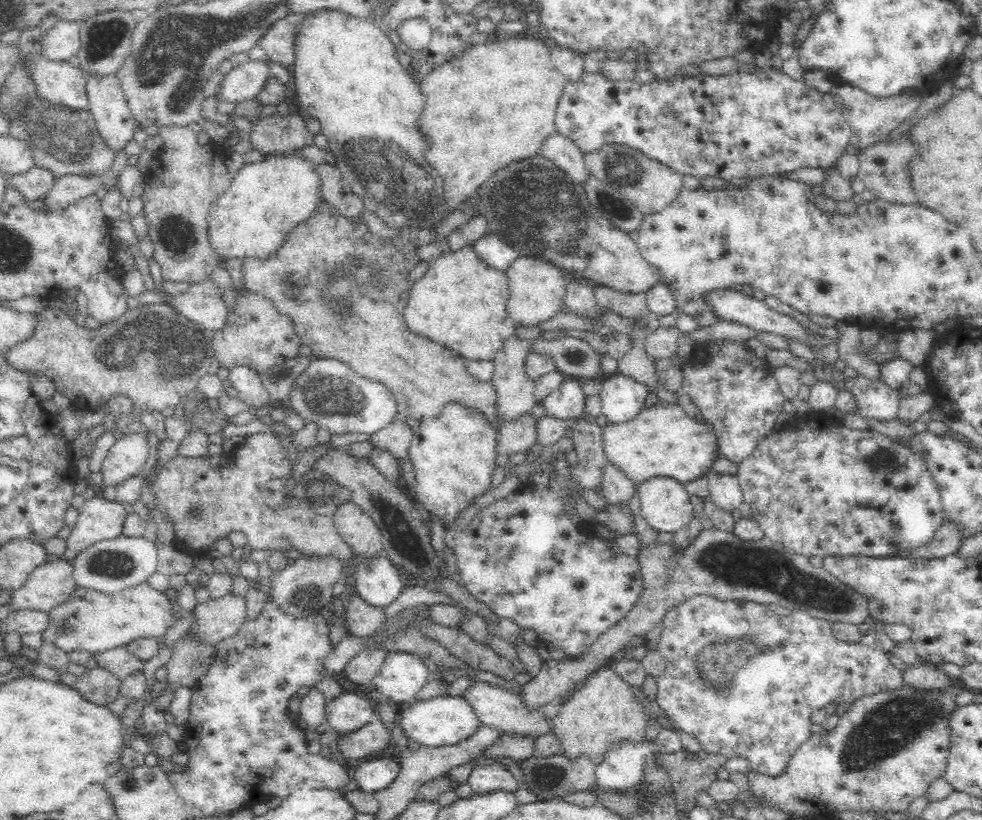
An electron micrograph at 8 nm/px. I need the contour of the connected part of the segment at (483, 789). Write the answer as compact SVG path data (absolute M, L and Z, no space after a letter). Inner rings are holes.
M497 762L490 765L477 765L472 768L467 783L476 794L486 794L494 790L515 792L519 787L508 767Z

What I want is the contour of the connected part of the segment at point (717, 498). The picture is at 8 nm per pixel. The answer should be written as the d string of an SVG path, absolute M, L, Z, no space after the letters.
M708 473L709 498L711 502L726 512L739 513L743 503L743 493L737 476Z

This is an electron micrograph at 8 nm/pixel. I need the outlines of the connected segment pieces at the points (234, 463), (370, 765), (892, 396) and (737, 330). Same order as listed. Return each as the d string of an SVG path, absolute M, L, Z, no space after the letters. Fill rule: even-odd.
M258 432L247 436L231 452L225 463L218 466L211 465L208 459L202 457L185 457L176 455L170 459L158 472L156 482L152 484L155 499L152 508L158 510L174 526L173 545L177 550L194 556L198 552L210 550L210 546L216 540L228 537L231 532L242 532L245 534L247 543L252 551L295 550L303 557L318 556L319 558L336 558L342 562L350 559L354 554L352 550L342 541L336 531L331 515L317 514L312 508L306 508L306 512L296 512L296 516L290 516L288 512L270 512L271 508L265 503L268 494L267 484L275 477L286 478L289 476L290 463L287 452L282 442L274 433ZM296 536L296 548L286 547Z
M376 758L370 762L360 762L352 768L352 778L364 792L378 792L388 788L400 772L400 764L392 758Z
M857 374L845 380L845 390L856 398L857 413L871 422L896 419L899 411L898 390L894 390L878 379Z
M718 319L714 324L703 329L692 330L685 333L695 343L710 342L710 340L746 340L757 336L757 331L750 327L742 326L730 320Z

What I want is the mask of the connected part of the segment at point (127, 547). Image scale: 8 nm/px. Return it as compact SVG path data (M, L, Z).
M120 535L111 540L95 543L81 551L70 564L72 579L77 587L92 588L113 595L142 584L156 572L157 563L157 543L142 537Z

